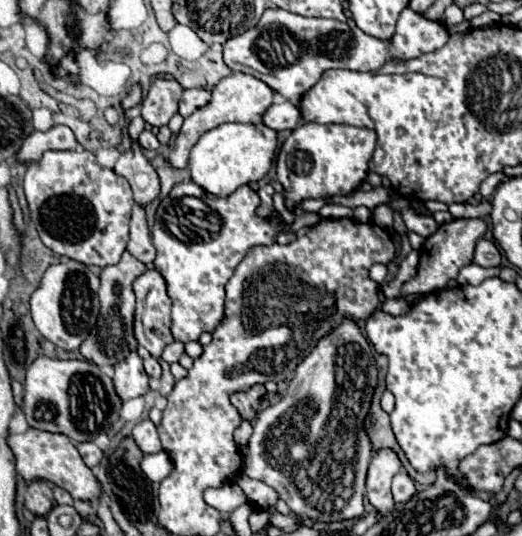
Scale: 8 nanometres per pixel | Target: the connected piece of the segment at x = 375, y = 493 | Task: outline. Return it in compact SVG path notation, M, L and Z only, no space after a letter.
M391 449L377 451L377 455L371 459L367 481L365 481L365 487L367 487L365 497L377 509L379 517L385 517L395 509L393 497L391 497L391 479L399 469L401 469L401 461Z

